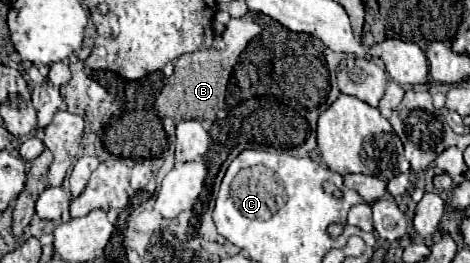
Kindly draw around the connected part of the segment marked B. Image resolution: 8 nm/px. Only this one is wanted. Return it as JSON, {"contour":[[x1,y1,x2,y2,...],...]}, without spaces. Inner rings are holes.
{"contour":[[237,18,229,20,225,28,225,50,201,50,193,54,183,54,175,62,175,72,165,82,159,98,155,100,155,110,159,116,169,116,175,122,181,120,215,120,215,114,225,106,225,96,229,76,233,66,239,60,239,54,245,50,251,38,261,32,261,26,255,24,251,18]]}

